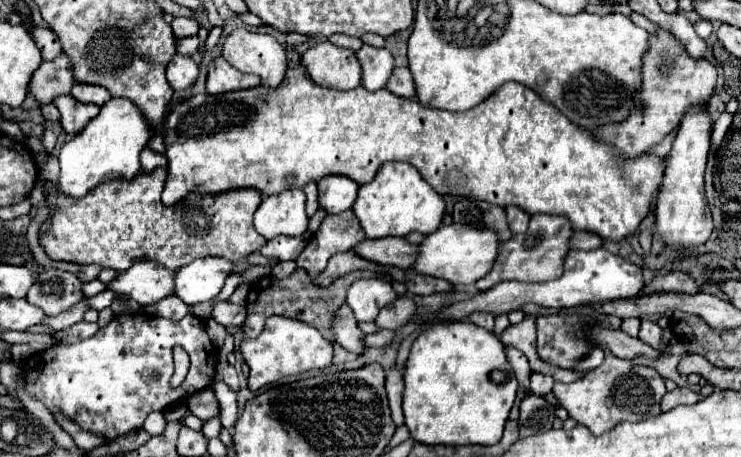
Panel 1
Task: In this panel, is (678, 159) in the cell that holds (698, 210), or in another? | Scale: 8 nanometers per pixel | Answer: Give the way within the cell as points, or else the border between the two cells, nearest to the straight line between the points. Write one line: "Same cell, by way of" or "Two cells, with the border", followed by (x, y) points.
Same cell, by way of (688, 185)

